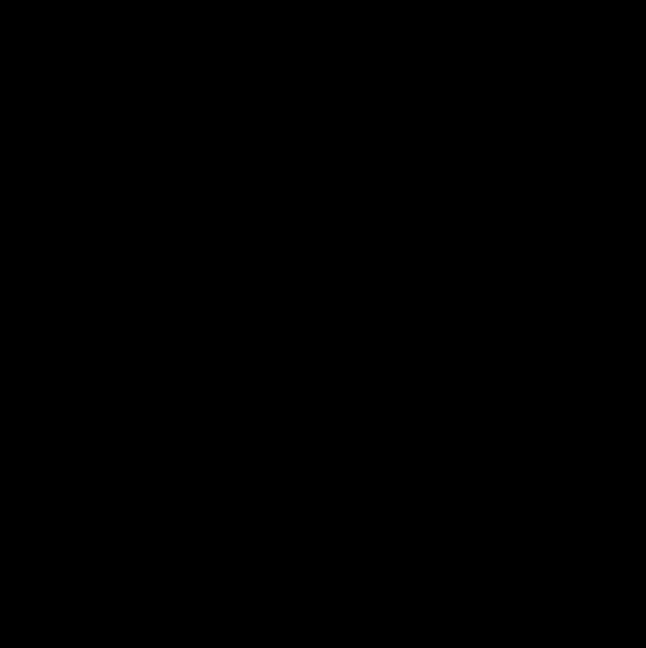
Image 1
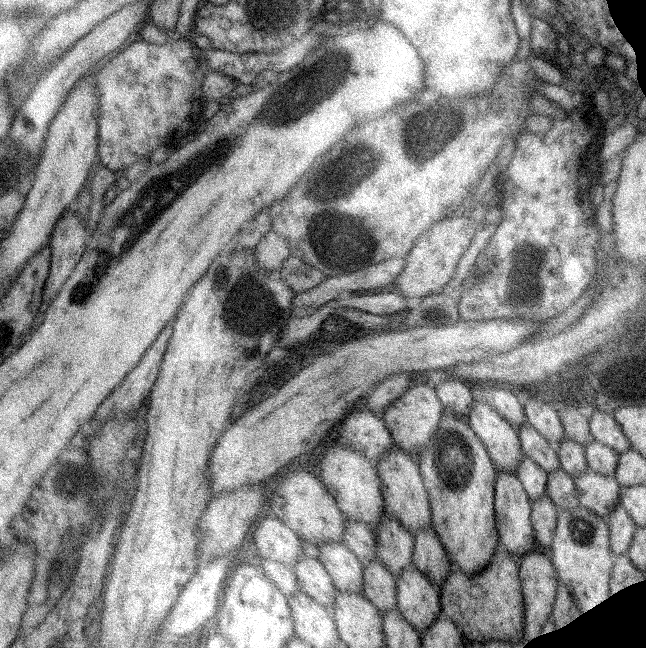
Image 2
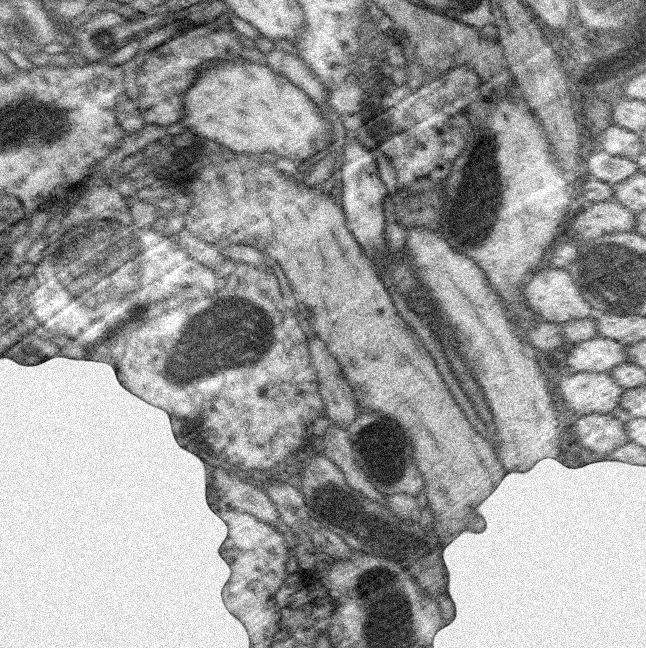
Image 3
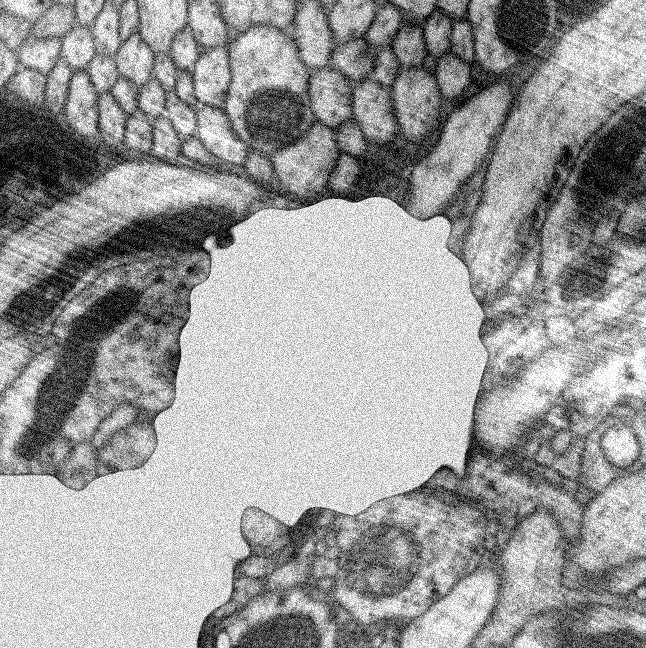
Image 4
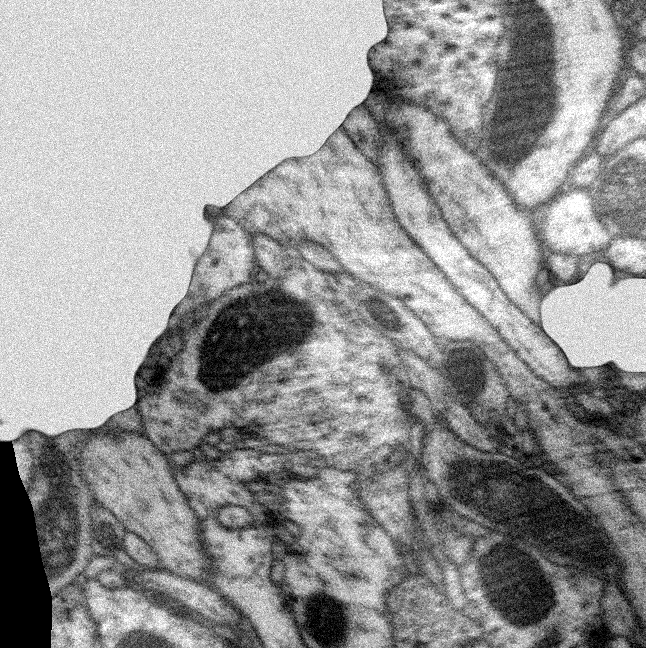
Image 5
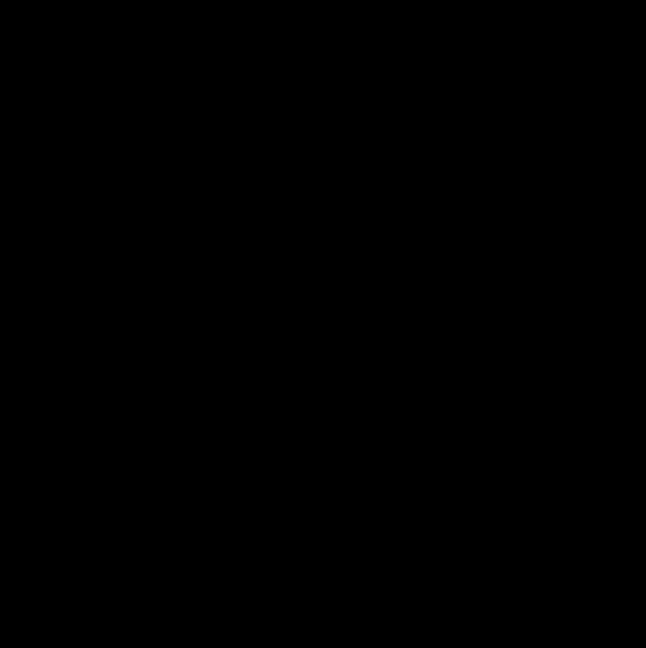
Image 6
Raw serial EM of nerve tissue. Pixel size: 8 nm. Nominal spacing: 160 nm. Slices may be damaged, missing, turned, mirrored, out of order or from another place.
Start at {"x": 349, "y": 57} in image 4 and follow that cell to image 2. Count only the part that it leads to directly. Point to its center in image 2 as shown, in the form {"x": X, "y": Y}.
{"x": 396, "y": 547}

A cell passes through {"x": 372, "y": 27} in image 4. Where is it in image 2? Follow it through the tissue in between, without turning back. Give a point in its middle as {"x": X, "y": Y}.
{"x": 380, "y": 590}

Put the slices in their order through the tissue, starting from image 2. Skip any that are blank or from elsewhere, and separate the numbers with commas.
2, 4, 5, 3

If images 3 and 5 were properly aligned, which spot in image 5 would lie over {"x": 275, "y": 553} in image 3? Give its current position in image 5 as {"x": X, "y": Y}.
{"x": 386, "y": 537}

